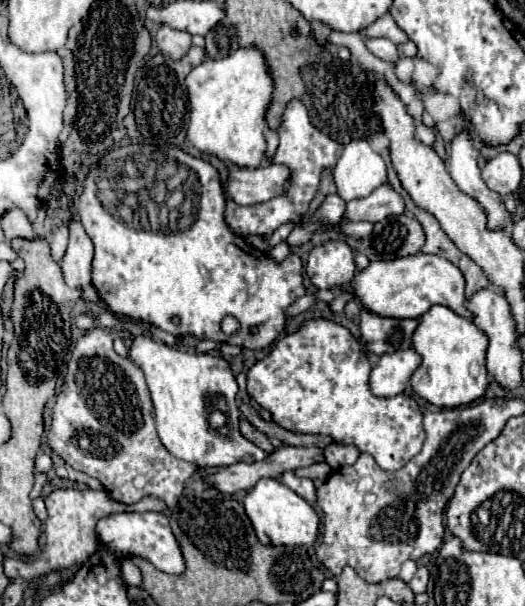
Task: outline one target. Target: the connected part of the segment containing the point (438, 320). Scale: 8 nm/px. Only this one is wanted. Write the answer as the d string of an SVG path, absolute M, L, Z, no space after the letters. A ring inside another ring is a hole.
M432 305L418 319L412 347L422 357L422 363L410 377L410 385L416 395L438 407L468 405L484 395L488 387L484 363L488 337L470 319L456 315L444 305Z

